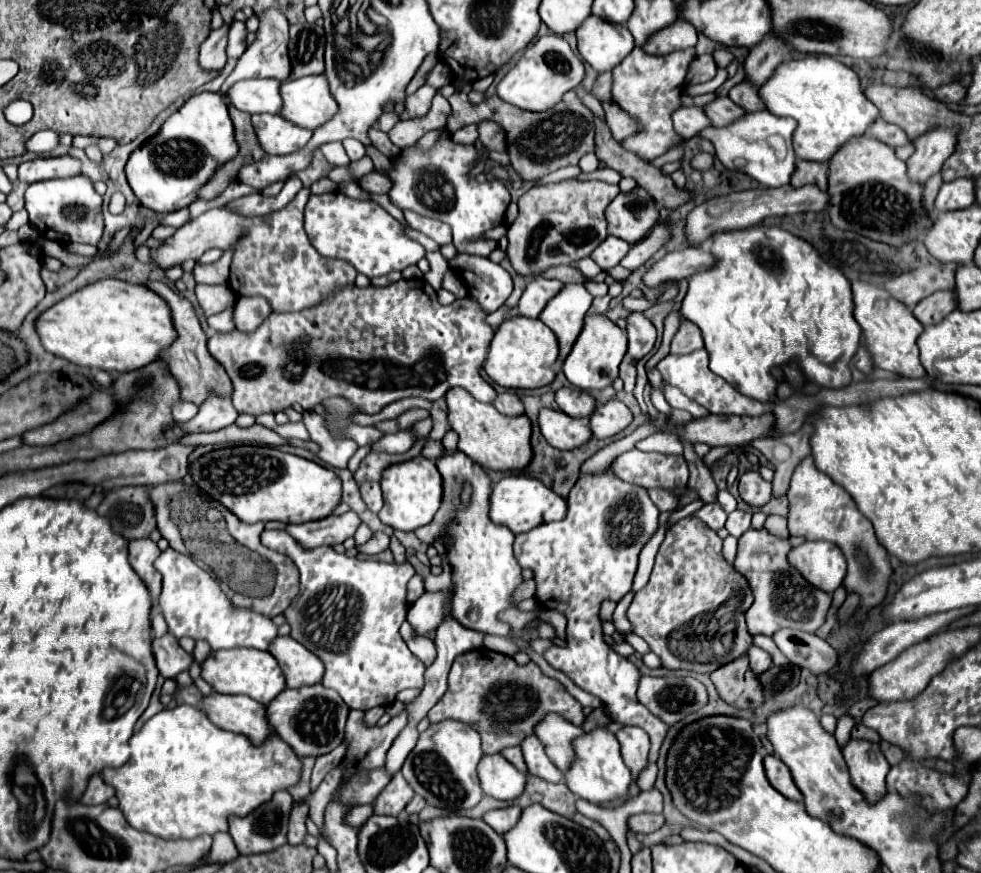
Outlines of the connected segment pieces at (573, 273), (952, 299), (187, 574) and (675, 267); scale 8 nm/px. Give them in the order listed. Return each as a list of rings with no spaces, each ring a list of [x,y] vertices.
[[[553,266],[547,272],[543,272],[545,278],[555,278],[559,282],[585,282],[585,276],[569,266]]]
[[[941,290],[941,292],[935,292],[935,294],[923,298],[923,302],[919,302],[915,306],[913,314],[915,314],[915,318],[923,326],[927,326],[927,324],[941,322],[955,308],[957,308],[957,294],[955,294],[955,290]]]
[[[167,548],[155,562],[155,568],[163,576],[163,590],[159,596],[159,606],[169,626],[169,632],[179,640],[189,636],[193,640],[209,642],[211,650],[225,648],[257,648],[269,650],[271,640],[277,636],[277,626],[265,614],[251,609],[235,609],[231,600],[221,590],[219,582],[215,582],[209,572],[199,568],[191,556],[175,552]]]
[[[685,248],[669,252],[643,274],[643,284],[647,288],[657,288],[659,284],[689,278],[691,274],[707,270],[711,266],[713,266],[713,256],[703,248]]]

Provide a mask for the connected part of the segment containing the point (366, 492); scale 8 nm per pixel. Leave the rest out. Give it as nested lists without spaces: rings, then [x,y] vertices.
[[[365,482],[365,484],[359,486],[359,490],[361,490],[361,496],[363,496],[367,508],[373,514],[377,514],[383,508],[383,498],[381,498],[381,486],[379,486],[379,482]]]

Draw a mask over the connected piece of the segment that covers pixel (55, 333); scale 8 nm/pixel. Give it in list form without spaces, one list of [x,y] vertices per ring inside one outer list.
[[[101,278],[65,296],[63,300],[47,308],[43,314],[39,314],[39,318],[35,320],[35,330],[47,352],[65,358],[77,366],[97,368],[107,372],[129,372],[141,368],[157,360],[159,352],[175,340],[171,312],[169,306],[163,302],[163,298],[141,284],[129,284],[119,278]]]

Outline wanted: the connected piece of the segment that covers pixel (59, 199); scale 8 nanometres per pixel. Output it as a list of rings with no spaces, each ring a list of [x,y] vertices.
[[[77,174],[71,178],[53,178],[35,182],[25,192],[25,208],[29,212],[29,222],[39,230],[39,234],[57,240],[61,244],[91,244],[99,246],[103,238],[103,198],[95,192],[93,180],[87,174]]]

